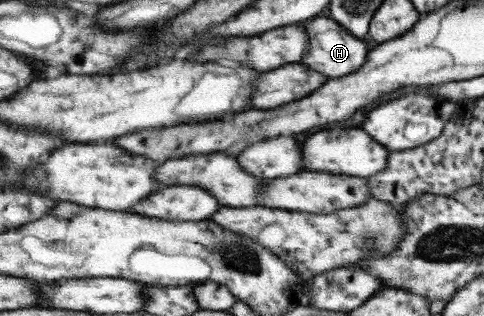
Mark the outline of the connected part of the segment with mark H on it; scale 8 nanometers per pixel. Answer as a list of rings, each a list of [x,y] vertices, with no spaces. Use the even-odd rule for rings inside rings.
[[[317,16],[314,19],[304,21],[308,25],[310,39],[310,50],[306,52],[304,64],[309,65],[330,78],[340,78],[356,72],[366,60],[368,60],[368,46],[358,37],[352,36],[342,25],[338,24],[335,19]]]

